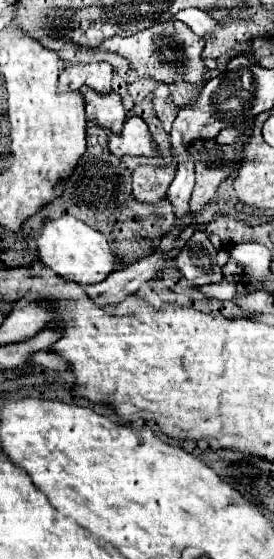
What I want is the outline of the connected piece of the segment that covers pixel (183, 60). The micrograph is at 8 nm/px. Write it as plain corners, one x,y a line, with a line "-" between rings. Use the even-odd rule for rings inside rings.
167,20
167,22
159,22
153,24
147,30
141,30
133,36
121,38
109,38
105,40
101,46
97,46
95,50
103,50
103,52
115,52
119,56
123,56
129,66
141,74
143,78
153,78
155,82
163,82
169,86
169,102
179,106
179,108
193,108
201,88
205,86
205,82
199,82
199,76
203,76
201,72
201,50
203,50
205,42
203,38
199,38
197,34
193,34
193,30
189,26
185,26
179,20

